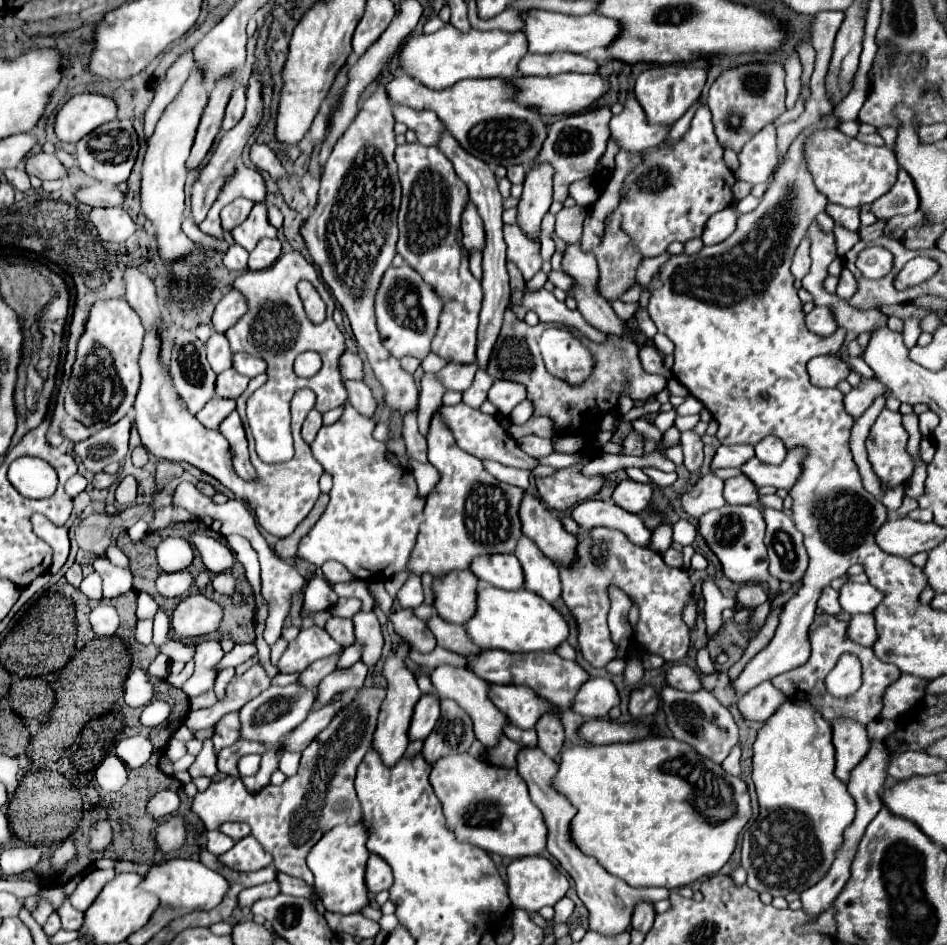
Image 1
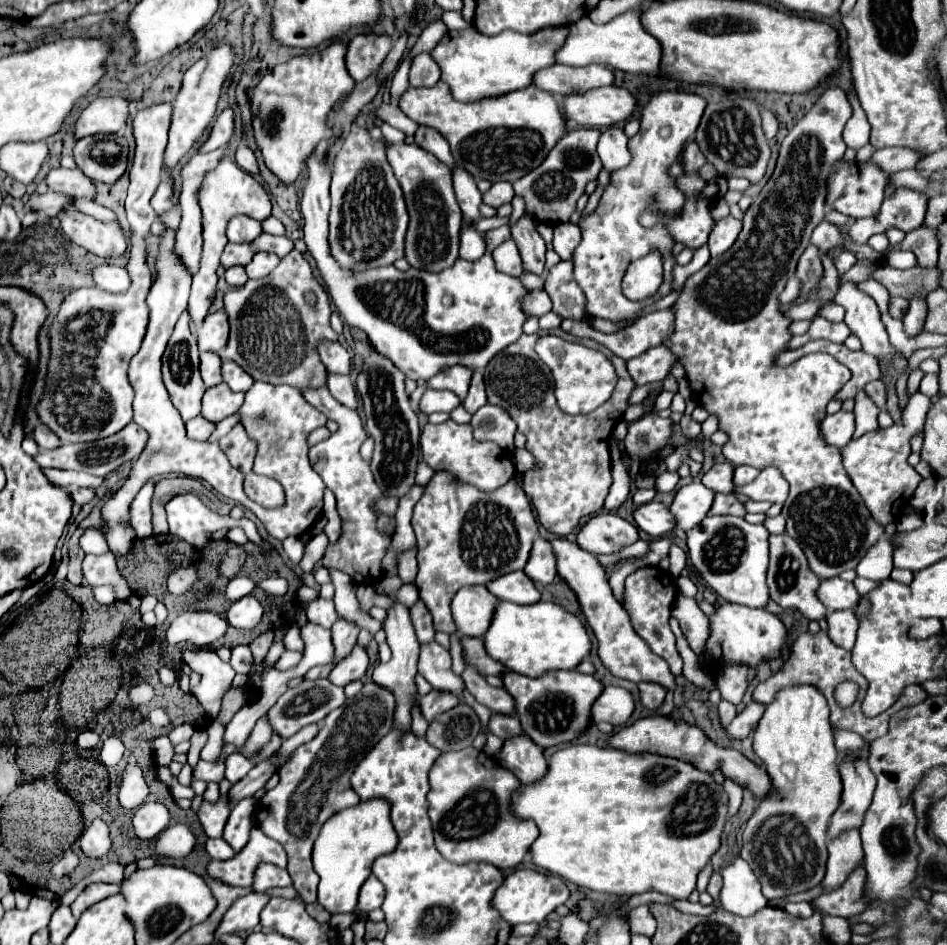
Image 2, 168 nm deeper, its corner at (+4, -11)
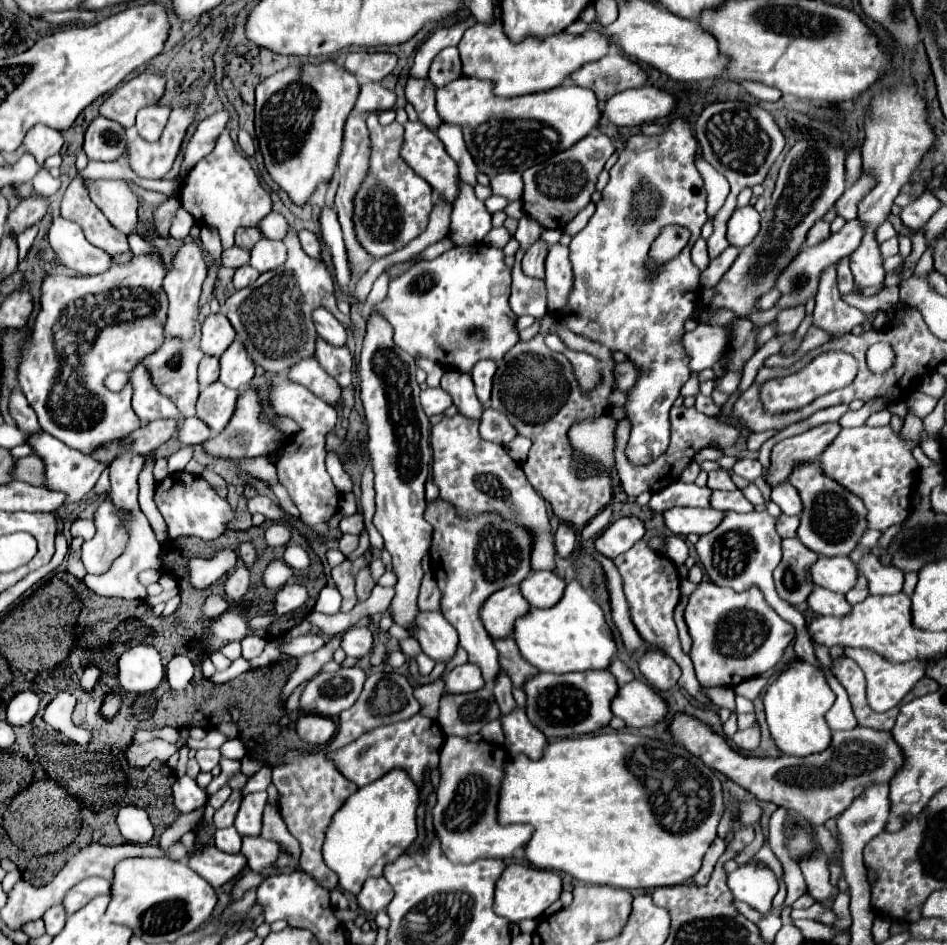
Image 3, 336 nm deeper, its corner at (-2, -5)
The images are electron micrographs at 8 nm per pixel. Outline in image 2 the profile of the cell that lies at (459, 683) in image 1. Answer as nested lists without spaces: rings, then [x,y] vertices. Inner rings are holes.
[[[424,643],[420,651],[420,663],[418,673],[438,691],[450,691],[458,695],[462,701],[462,689],[464,681],[454,675],[452,671],[452,657],[450,651],[444,649],[440,643]]]

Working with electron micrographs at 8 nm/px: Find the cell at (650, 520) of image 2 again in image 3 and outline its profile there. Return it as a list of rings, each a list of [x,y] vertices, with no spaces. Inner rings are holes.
[[[672,507],[662,513],[666,527],[674,535],[686,537],[688,533],[704,535],[712,531],[724,517],[722,511],[716,511],[712,507],[706,509],[692,509],[692,507]]]

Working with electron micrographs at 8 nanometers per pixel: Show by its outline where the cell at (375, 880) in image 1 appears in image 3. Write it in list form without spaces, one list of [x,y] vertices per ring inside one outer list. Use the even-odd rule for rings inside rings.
[[[372,877],[364,883],[362,891],[356,895],[358,905],[366,911],[366,913],[378,913],[382,909],[388,907],[388,903],[392,901],[394,891],[390,887],[390,883],[384,877]]]

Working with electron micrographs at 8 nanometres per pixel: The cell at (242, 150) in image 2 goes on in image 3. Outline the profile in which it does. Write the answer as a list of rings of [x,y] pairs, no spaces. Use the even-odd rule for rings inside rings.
[[[240,129],[240,135],[238,135],[238,145],[240,145],[240,149],[248,155],[248,157],[254,157],[254,153],[256,153],[256,149],[254,149],[254,143],[252,143],[252,137],[244,131],[244,129]]]

